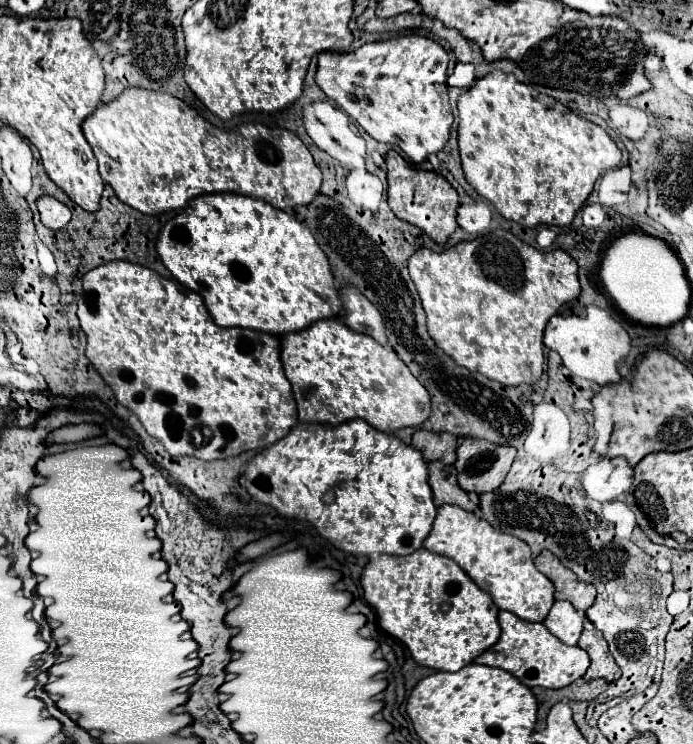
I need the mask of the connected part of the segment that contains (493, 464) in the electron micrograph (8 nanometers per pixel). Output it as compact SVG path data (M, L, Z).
M459 438L457 446L457 480L467 492L493 492L497 490L515 458L515 448L495 446L479 438Z

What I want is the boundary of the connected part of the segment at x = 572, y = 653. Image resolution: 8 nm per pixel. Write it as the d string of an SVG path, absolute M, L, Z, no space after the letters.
M505 610L499 612L499 624L501 624L501 638L497 640L495 646L491 646L487 652L483 652L475 660L477 664L507 670L529 688L535 688L535 686L565 688L587 672L589 668L587 652L579 646L563 644L543 624L531 624Z

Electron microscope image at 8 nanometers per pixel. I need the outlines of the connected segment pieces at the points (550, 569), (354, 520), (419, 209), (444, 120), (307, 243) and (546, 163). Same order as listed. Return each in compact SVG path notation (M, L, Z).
M551 552L535 558L535 566L555 584L555 600L567 600L575 610L587 610L595 602L595 586L579 580L573 570L565 568Z
M351 420L341 426L297 424L283 440L257 454L247 464L243 478L247 492L257 502L277 508L283 516L311 522L323 538L351 554L413 554L423 546L437 516L423 454L363 420Z
M395 150L387 152L385 162L387 162L387 196L389 196L389 206L391 206L393 214L409 224L415 224L427 236L431 236L435 242L445 244L447 238L457 228L455 214L457 214L457 206L459 206L459 196L457 196L455 188L441 174L415 170Z
M407 34L363 44L353 52L319 54L317 84L371 138L397 144L411 162L437 154L449 140L453 110L447 92L447 52L431 38Z
M209 194L209 196L203 196L203 198L195 198L195 200L189 202L189 206L185 210L181 210L173 220L169 220L163 226L163 230L159 232L157 246L159 246L159 256L161 256L163 264L175 276L175 280L181 282L183 286L187 286L189 290L199 292L205 298L207 308L211 310L211 316L215 318L217 326L223 326L223 328L231 328L231 326L251 328L251 330L267 332L267 334L273 334L273 336L281 336L281 334L287 334L287 332L305 330L307 326L311 326L317 320L339 316L341 310L343 310L343 302L339 298L339 290L337 290L329 260L327 260L325 252L319 248L319 244L315 242L313 234L307 230L307 226L303 226L293 214L277 210L277 208L273 208L271 204L267 204L267 202L259 200L259 198L241 196L241 194Z
M493 70L491 74L487 74L485 78L477 80L467 92L461 94L459 104L457 104L457 106L459 106L459 118L461 118L461 120L459 120L459 154L461 154L461 164L463 164L465 178L467 178L467 182L477 190L477 194L483 196L485 200L489 200L489 202L497 208L497 212L499 212L503 218L507 218L507 220L519 222L519 224L523 224L523 226L527 226L527 228L535 228L537 224L569 226L569 224L573 222L577 210L585 204L587 196L593 192L595 180L597 180L603 172L607 172L607 170L611 170L611 168L617 168L617 164L621 162L621 150L617 148L617 144L609 138L609 134L607 134L601 126L597 126L597 124L593 124L593 122L589 122L589 120L585 120L585 118L579 118L575 112L571 112L569 108L565 108L565 106L563 106L561 102L557 102L555 98L549 98L549 96L519 96L519 86L521 86L521 84L517 82L517 78L515 78L513 74L505 74L505 72Z

